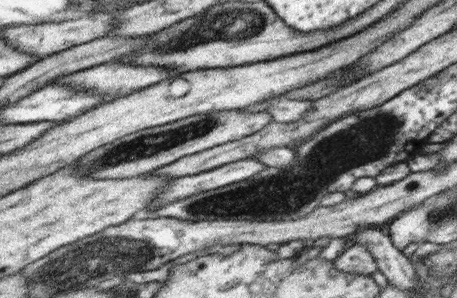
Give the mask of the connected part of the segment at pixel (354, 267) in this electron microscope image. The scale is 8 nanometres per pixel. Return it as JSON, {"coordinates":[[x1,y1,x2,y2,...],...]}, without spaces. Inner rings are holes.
{"coordinates":[[348,243,335,259,332,260,334,267,341,272,356,275,370,275,377,272,378,266,372,254,365,245]]}

